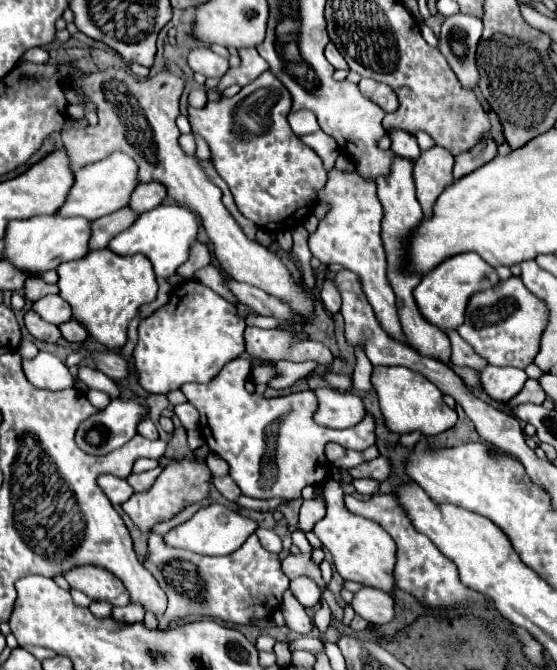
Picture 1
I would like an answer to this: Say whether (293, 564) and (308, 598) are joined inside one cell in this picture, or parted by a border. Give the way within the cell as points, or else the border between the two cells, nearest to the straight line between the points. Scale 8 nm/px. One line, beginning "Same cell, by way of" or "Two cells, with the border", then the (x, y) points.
Two cells, with the border (290, 580), (297, 579), (301, 576), (310, 576), (313, 579), (313, 581), (316, 581), (317, 585), (320, 585), (320, 587), (322, 587), (323, 592)

